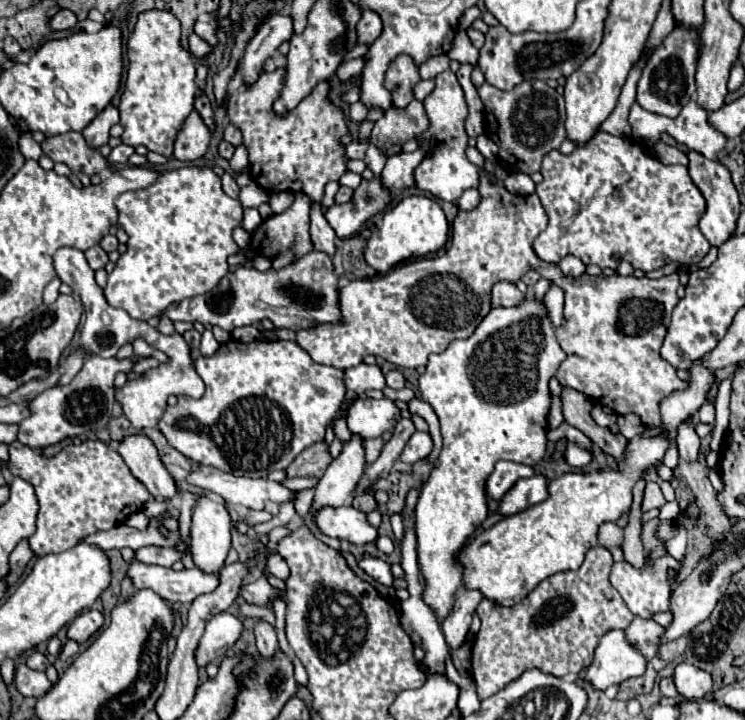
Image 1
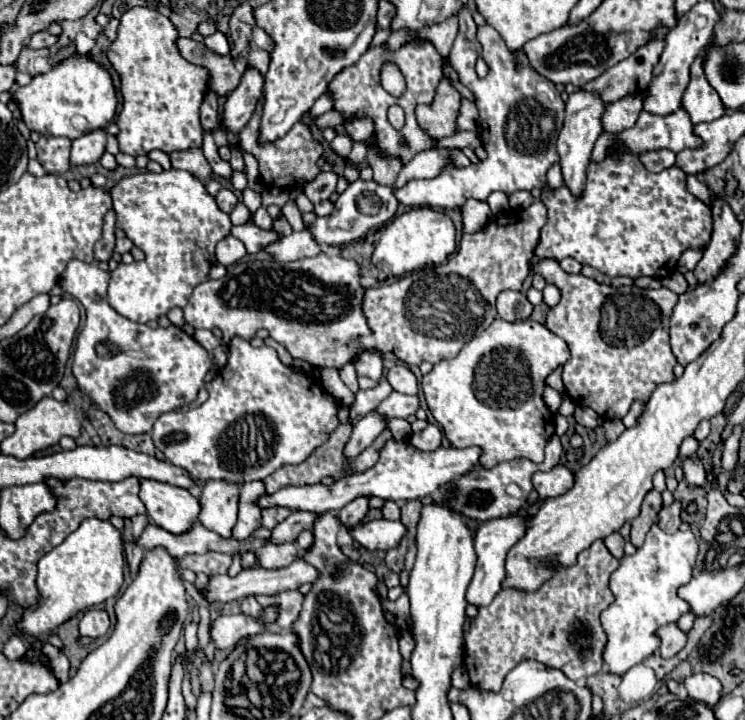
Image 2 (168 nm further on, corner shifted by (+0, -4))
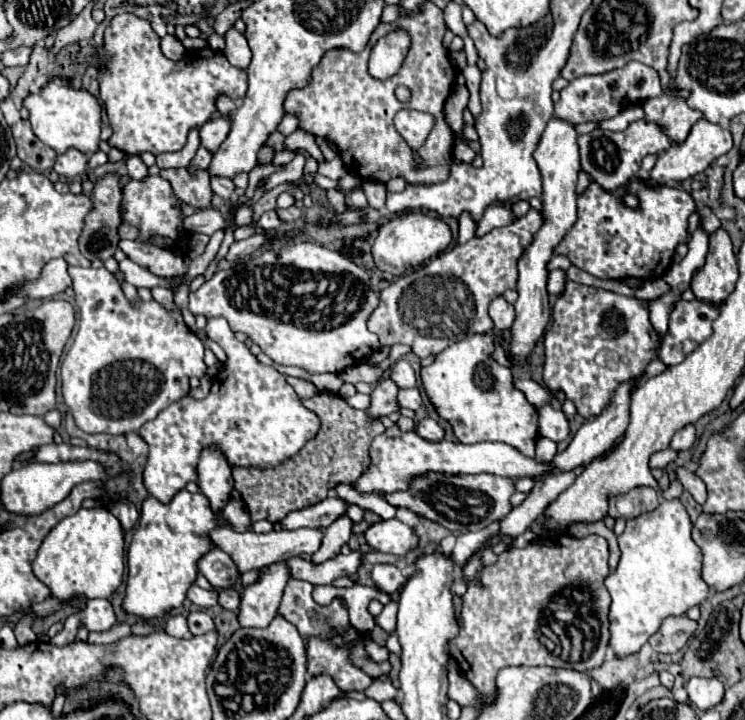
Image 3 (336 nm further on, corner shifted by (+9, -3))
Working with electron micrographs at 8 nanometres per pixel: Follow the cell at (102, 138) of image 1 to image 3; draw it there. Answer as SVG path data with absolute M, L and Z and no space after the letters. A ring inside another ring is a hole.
M66 151L64 155L58 155L54 171L64 177L78 177L88 171L88 157L80 151Z

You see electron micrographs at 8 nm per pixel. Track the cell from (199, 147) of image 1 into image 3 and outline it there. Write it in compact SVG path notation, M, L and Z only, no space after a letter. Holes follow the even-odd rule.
M186 167L162 169L160 177L170 181L176 199L180 199L184 205L190 205L194 209L210 209L212 189L210 189L210 179L204 169L194 175L190 175Z

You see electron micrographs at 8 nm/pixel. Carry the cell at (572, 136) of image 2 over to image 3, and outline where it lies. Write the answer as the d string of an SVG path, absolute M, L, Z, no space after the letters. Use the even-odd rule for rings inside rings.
M554 117L546 125L546 131L542 133L542 139L534 151L534 161L542 175L542 227L536 231L530 245L526 245L518 261L520 277L518 277L518 301L514 303L516 319L510 329L512 339L508 347L508 355L516 365L528 363L532 349L536 347L538 339L544 335L546 325L550 323L550 317L552 317L550 299L546 291L546 283L548 283L546 265L554 255L554 247L564 239L564 235L576 223L576 181L580 173L576 139L578 139L578 133L574 125Z

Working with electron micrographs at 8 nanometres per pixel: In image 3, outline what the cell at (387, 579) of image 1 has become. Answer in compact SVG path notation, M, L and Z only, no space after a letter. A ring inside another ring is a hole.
M374 565L372 581L378 589L382 589L386 593L396 593L406 583L406 577L400 573L400 569L396 565Z

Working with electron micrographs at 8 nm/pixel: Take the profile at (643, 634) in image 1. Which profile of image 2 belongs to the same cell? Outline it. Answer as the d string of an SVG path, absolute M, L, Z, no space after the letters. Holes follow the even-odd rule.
M675 624L661 626L657 630L657 638L661 640L661 656L663 658L673 658L685 646L685 642L687 642L685 632L681 632Z

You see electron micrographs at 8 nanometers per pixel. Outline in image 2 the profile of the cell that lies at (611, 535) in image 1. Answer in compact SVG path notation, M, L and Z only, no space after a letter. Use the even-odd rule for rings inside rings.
M613 532L611 536L605 538L605 546L607 546L607 550L609 550L615 558L621 558L621 556L623 556L623 544L625 544L625 540L623 540L623 536L621 536L619 532Z

